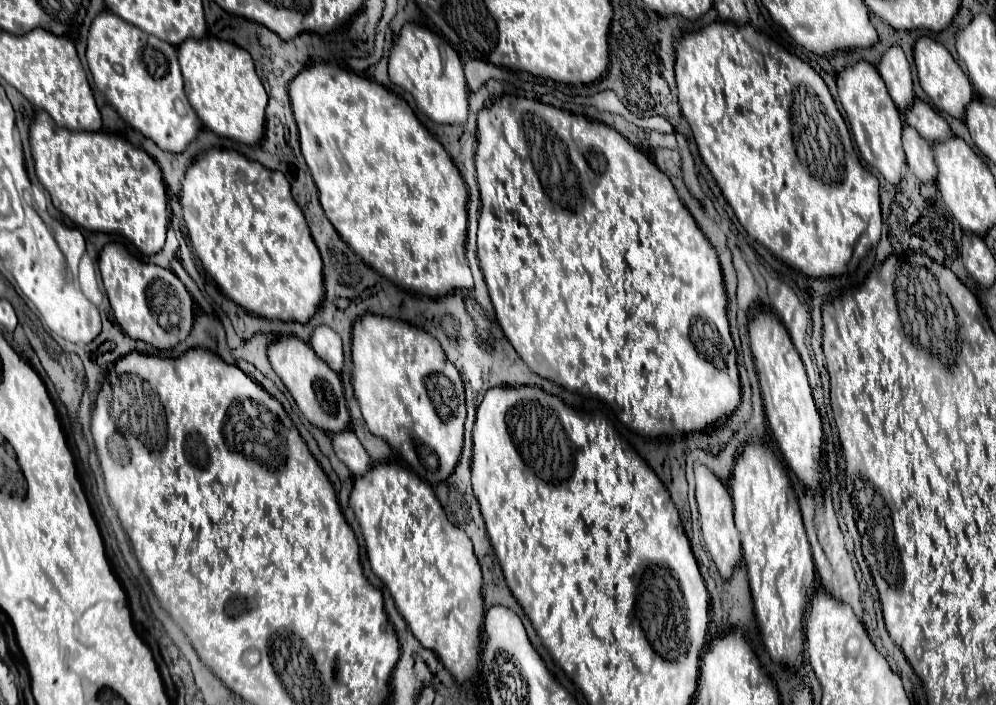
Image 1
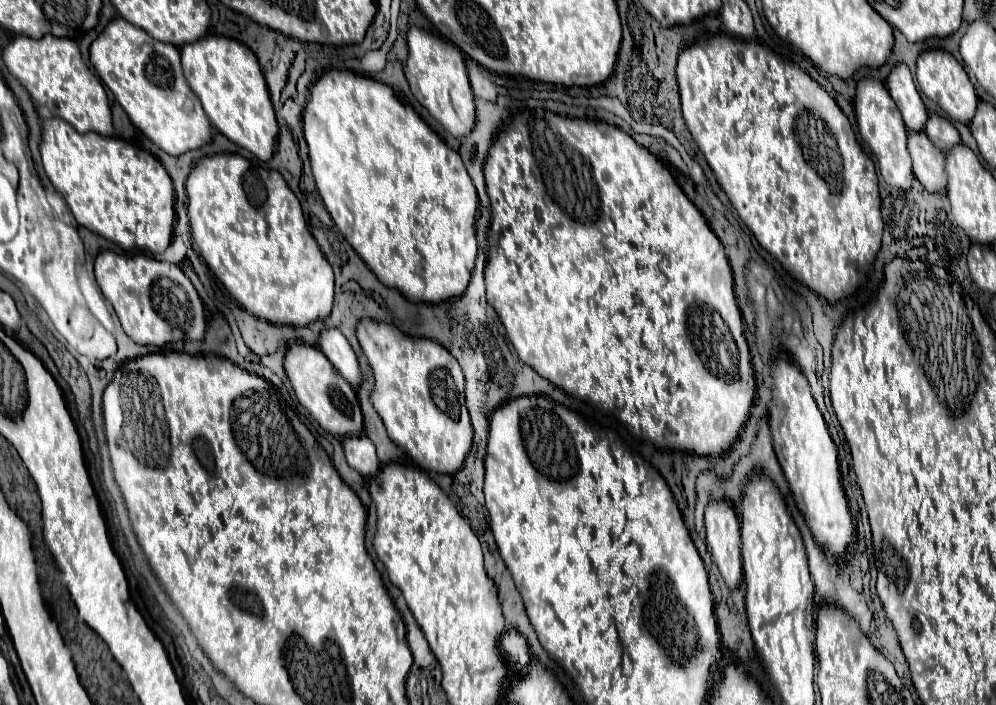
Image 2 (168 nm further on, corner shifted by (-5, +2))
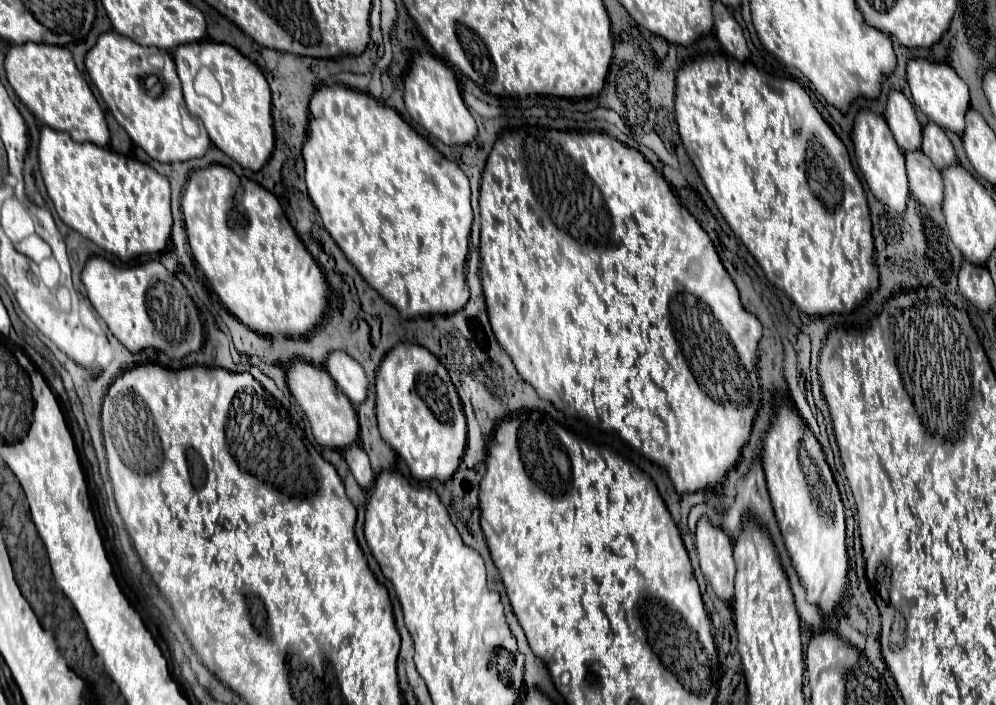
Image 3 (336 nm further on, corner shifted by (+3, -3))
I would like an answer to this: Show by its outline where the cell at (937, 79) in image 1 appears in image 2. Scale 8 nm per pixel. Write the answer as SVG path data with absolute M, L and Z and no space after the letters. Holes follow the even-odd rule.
M929 49L929 51L921 53L917 59L917 81L919 81L921 91L933 103L937 103L951 119L961 121L961 123L969 123L971 117L975 115L975 107L979 103L977 95L975 95L975 87L969 81L969 75L961 67L961 63L949 51Z

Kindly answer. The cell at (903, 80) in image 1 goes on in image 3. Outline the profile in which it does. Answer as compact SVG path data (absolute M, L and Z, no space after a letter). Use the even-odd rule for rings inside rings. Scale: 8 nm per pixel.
M901 92L889 94L885 116L895 136L895 142L903 152L913 152L921 148L921 124L915 116L911 102Z

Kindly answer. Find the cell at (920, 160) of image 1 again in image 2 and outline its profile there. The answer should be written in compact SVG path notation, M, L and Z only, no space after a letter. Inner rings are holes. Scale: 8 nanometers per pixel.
M923 131L909 133L909 153L913 159L913 173L929 193L943 191L945 177L945 153L939 153Z

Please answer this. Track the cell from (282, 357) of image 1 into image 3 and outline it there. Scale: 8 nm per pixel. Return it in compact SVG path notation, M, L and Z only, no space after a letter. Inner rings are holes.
M293 362L287 370L287 386L295 396L297 404L303 408L311 424L313 436L321 446L327 446L333 450L345 450L357 440L357 434L359 434L357 414L349 398L335 386L333 378L327 374L325 368L311 366L309 362Z

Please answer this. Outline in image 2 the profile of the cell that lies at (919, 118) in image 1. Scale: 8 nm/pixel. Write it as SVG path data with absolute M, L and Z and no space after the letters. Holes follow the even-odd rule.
M937 113L929 115L923 131L933 141L933 145L937 149L941 149L943 153L947 153L951 147L955 147L957 143L961 143L959 131L953 127L953 123L949 119L937 115Z

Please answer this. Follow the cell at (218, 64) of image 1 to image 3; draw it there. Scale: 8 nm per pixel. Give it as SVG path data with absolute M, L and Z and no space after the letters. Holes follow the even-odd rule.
M211 40L179 46L173 52L173 60L183 84L185 104L191 114L201 118L211 142L241 168L253 172L261 170L273 152L275 136L271 90L257 64L245 58L239 50Z

